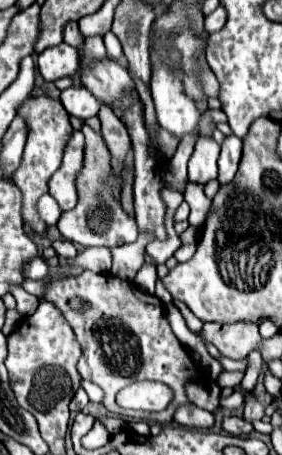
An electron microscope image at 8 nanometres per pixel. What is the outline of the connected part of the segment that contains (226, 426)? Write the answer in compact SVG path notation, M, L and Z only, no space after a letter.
M225 416L221 426L227 434L239 436L239 438L247 438L253 432L253 426L249 422L245 422L243 418L239 418L239 416Z

